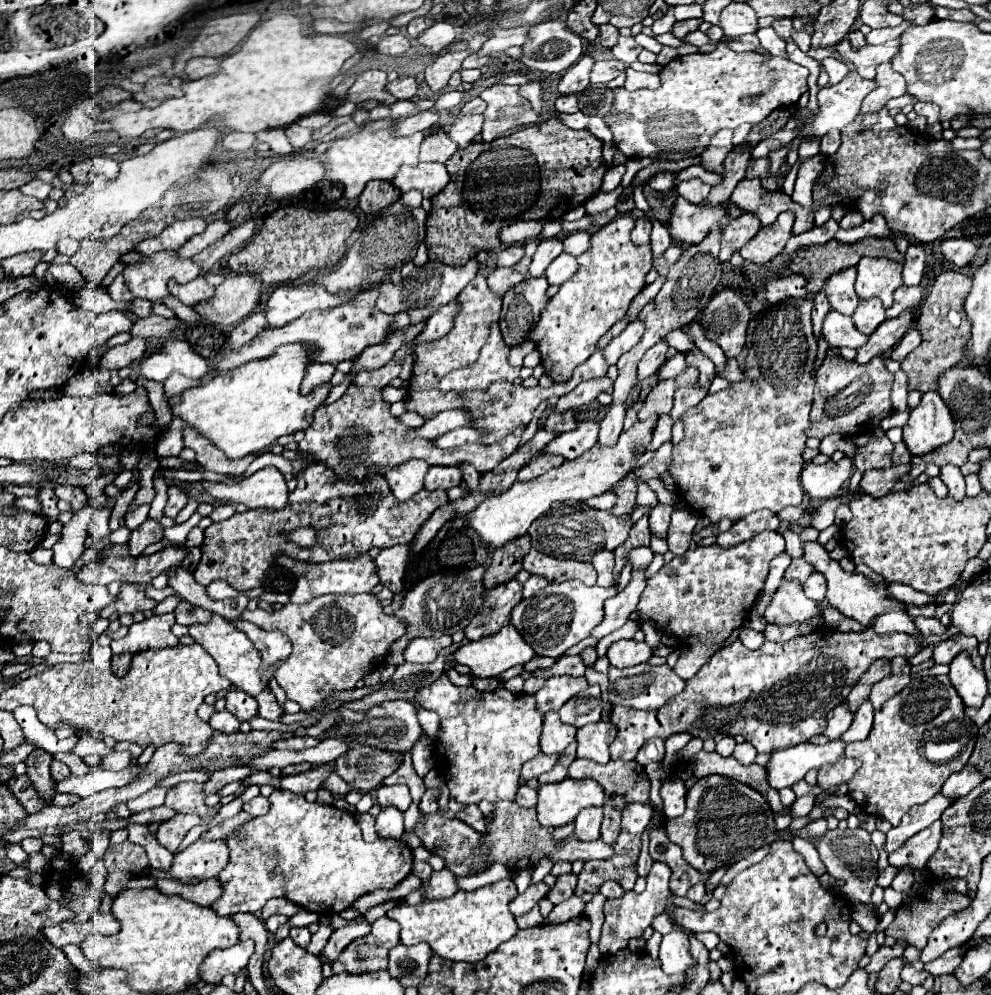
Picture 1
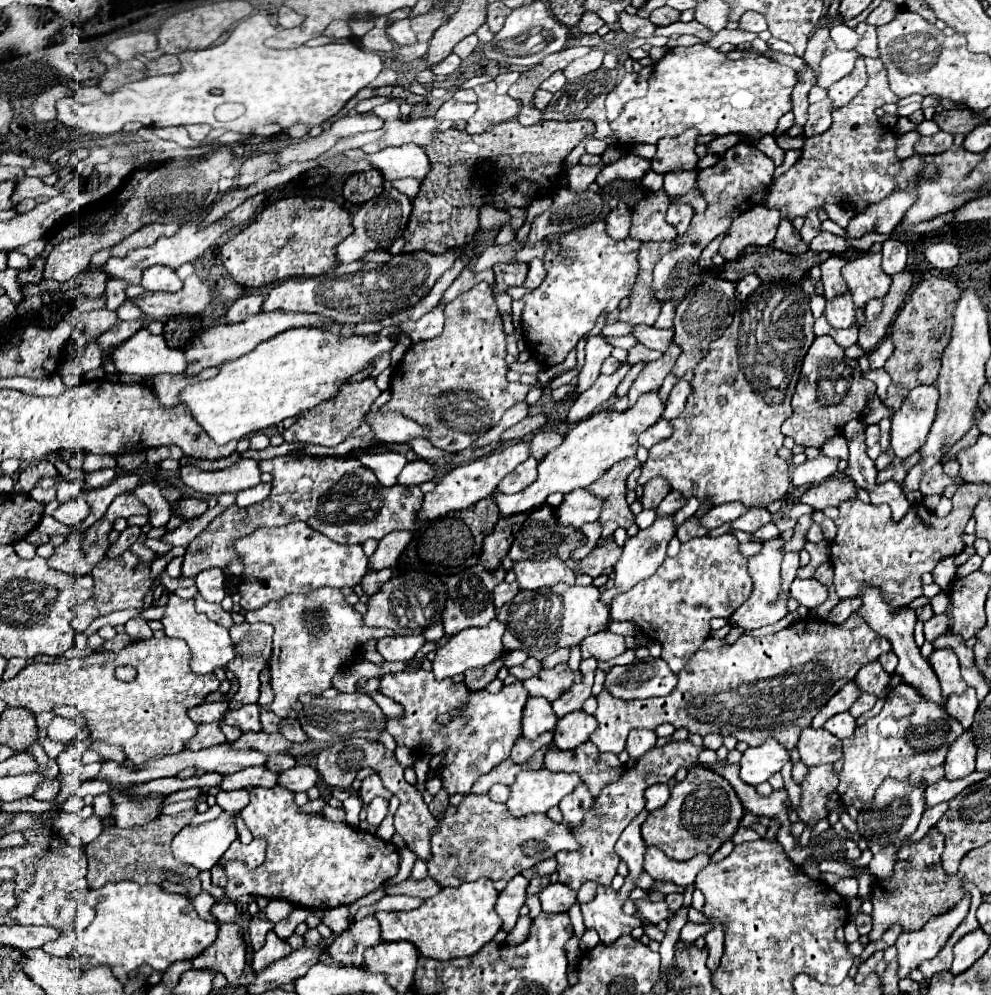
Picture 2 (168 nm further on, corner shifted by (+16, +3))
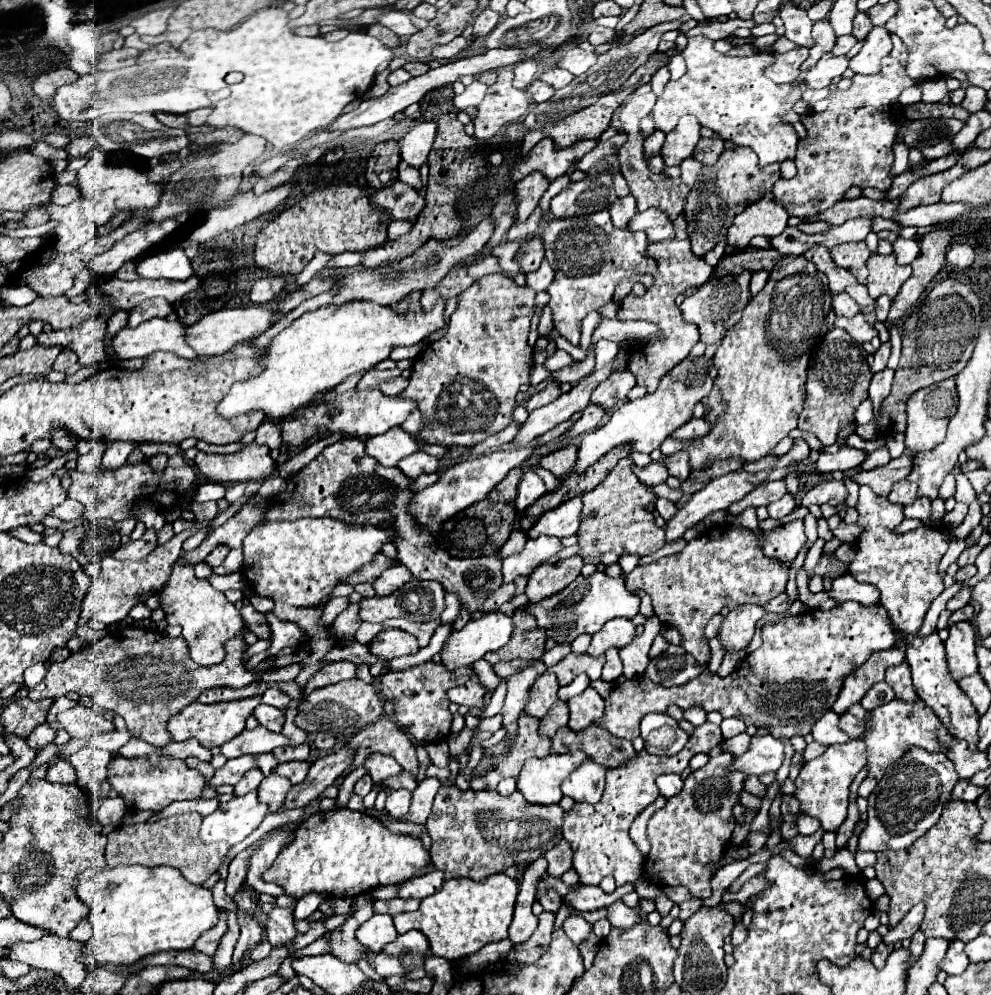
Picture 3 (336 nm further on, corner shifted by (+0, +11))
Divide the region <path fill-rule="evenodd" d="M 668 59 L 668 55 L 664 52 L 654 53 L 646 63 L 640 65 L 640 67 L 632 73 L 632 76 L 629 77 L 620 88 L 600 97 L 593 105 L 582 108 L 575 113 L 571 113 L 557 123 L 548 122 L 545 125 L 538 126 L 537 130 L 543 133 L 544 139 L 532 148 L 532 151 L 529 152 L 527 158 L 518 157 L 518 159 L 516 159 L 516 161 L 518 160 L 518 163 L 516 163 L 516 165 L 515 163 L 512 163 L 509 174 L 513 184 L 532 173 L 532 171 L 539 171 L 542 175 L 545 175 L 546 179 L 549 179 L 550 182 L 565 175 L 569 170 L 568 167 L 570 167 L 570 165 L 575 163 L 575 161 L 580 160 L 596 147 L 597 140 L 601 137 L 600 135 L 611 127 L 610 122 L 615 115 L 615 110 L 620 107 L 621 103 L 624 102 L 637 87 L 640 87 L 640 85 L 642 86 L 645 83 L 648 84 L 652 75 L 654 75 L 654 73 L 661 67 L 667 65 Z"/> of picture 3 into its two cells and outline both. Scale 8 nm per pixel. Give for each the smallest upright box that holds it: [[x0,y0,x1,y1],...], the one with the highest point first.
[[537,52,668,149],[510,138,597,184]]

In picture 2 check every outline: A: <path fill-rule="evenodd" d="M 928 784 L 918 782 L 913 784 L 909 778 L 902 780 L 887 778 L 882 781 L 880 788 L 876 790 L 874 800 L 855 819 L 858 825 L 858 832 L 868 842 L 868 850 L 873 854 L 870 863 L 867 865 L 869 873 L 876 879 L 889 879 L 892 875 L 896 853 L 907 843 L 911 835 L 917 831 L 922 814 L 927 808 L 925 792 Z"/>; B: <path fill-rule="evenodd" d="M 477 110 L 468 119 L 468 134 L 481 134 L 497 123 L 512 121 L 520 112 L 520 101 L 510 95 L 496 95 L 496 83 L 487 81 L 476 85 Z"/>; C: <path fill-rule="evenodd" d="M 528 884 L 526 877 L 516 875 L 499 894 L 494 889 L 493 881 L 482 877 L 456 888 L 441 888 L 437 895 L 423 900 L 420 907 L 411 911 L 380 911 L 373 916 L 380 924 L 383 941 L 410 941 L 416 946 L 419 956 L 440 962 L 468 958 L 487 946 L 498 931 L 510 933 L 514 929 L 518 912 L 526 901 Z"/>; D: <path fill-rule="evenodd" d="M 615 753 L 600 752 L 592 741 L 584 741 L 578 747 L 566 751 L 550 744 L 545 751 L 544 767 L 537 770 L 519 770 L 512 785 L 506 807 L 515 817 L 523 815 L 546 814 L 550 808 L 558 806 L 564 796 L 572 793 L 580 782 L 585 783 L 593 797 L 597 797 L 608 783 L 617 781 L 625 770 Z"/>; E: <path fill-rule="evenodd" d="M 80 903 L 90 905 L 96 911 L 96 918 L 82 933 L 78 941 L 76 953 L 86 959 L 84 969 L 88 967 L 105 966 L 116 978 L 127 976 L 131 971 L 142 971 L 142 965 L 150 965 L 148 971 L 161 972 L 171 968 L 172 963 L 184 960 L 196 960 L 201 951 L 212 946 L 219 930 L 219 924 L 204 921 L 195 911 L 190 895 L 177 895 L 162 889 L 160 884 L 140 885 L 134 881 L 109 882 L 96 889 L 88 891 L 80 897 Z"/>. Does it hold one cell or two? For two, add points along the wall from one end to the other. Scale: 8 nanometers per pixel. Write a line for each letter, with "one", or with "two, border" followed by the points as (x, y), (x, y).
A: one
B: one
C: two, border (499, 894), (494, 910), (501, 919), (501, 929)
D: two, border (544, 767), (553, 771), (573, 771), (581, 781)
E: one

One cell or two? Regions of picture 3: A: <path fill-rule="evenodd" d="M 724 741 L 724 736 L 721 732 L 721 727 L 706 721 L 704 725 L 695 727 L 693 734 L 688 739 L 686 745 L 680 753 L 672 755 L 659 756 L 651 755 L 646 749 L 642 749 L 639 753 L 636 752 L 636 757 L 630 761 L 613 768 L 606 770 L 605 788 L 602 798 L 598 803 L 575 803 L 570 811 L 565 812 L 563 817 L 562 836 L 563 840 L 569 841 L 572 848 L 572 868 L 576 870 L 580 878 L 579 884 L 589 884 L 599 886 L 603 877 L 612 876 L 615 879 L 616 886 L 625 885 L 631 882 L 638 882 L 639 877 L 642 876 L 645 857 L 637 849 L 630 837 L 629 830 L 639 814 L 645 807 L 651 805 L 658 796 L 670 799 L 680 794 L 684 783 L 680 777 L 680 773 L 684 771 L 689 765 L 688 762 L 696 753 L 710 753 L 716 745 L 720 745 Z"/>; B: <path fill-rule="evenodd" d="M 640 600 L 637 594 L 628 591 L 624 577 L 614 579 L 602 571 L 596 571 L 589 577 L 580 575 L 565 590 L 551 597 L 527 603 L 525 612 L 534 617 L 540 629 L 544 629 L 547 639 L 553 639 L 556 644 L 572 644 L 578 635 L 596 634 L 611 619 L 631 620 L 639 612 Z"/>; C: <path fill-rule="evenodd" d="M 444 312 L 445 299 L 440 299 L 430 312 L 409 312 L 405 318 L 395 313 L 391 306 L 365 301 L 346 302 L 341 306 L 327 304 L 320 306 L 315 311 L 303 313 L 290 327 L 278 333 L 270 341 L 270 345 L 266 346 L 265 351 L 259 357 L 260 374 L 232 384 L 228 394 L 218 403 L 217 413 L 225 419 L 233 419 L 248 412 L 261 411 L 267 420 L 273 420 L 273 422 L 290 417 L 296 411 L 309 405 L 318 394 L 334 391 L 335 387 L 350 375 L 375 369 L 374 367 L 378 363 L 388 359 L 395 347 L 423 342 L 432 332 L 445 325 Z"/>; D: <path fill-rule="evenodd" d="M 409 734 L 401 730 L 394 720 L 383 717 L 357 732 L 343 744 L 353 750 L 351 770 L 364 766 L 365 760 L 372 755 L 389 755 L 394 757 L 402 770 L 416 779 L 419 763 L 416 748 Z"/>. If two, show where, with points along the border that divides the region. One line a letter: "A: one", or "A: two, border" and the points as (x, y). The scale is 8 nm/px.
A: two, border (679, 774), (674, 772), (662, 773), (654, 781), (659, 795)
B: one
C: one
D: one

